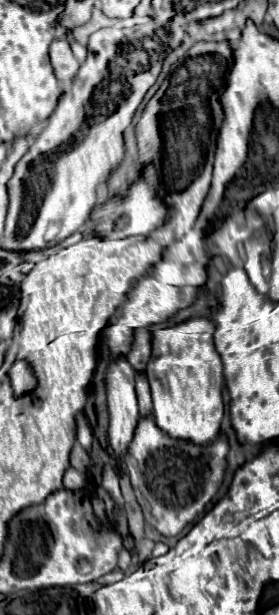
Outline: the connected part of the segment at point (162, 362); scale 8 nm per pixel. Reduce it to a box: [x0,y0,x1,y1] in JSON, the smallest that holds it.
[146,316,224,444]

